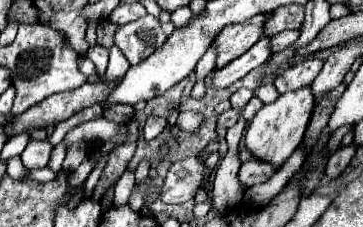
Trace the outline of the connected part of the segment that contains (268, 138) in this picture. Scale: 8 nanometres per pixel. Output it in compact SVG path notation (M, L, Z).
M302 87L298 91L284 93L274 103L264 105L254 115L254 119L250 121L246 135L244 135L246 149L250 151L250 155L258 161L270 163L274 169L280 169L286 163L286 159L296 151L296 147L302 143L312 109L314 109L314 97L312 97L310 87Z

